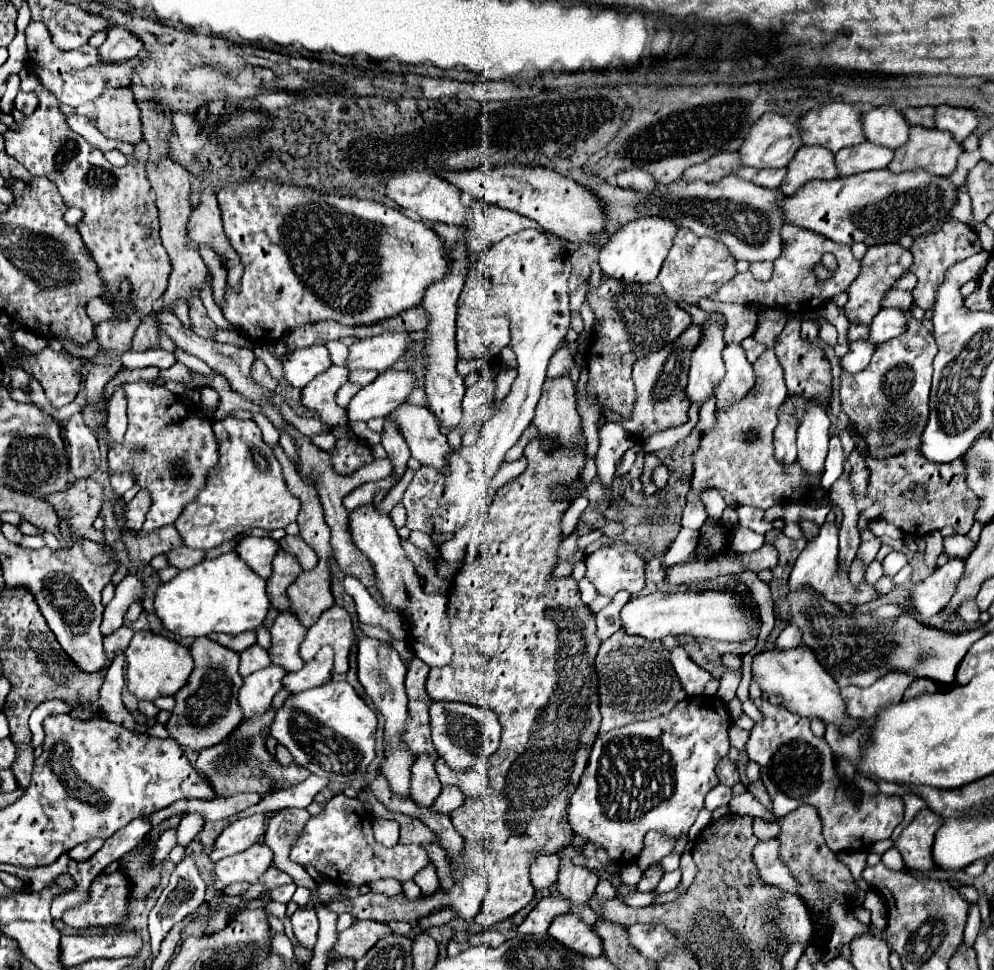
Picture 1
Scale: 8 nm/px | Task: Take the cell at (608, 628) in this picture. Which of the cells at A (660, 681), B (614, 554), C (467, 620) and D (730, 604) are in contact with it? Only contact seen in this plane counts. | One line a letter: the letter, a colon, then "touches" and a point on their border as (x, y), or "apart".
A: touches (612, 634)
B: touches (623, 591)
C: touches (596, 627)
D: touches (620, 611)

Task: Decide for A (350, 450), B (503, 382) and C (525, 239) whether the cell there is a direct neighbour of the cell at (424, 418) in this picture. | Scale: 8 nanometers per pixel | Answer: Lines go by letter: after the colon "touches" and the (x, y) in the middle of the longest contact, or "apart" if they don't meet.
A: apart
B: apart
C: touches (439, 470)

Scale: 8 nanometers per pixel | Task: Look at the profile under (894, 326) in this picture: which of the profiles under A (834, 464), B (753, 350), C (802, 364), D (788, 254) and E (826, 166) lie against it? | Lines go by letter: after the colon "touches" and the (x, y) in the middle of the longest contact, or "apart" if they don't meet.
A: apart
B: apart
C: apart
D: apart
E: apart

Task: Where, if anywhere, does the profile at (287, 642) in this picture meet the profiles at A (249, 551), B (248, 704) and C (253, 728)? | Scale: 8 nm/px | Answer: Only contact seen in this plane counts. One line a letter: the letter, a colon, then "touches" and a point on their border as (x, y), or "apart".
A: apart
B: touches (280, 666)
C: apart

